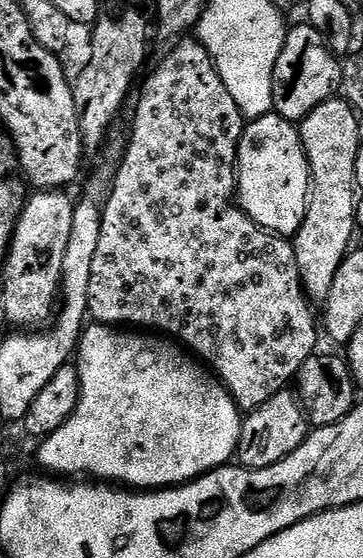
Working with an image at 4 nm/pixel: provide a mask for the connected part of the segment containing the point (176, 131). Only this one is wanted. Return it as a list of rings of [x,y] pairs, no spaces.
[[[199,40],[183,41],[176,43],[181,45],[174,46],[153,67],[148,78],[143,78],[144,90],[140,93],[140,103],[136,107],[132,138],[128,141],[124,162],[116,173],[116,182],[111,182],[110,192],[103,204],[102,239],[98,239],[98,251],[90,263],[88,317],[101,325],[139,327],[141,330],[155,331],[175,339],[181,346],[191,350],[201,362],[206,363],[220,384],[231,393],[238,408],[245,414],[250,414],[274,395],[285,392],[293,384],[302,363],[306,363],[306,359],[310,359],[317,352],[318,317],[317,314],[316,317],[312,314],[313,306],[300,282],[295,244],[291,240],[269,233],[266,229],[259,229],[239,207],[236,198],[236,156],[246,118],[242,115],[238,103],[234,103],[234,95],[226,91],[226,83],[222,83],[215,63],[204,52]]]

